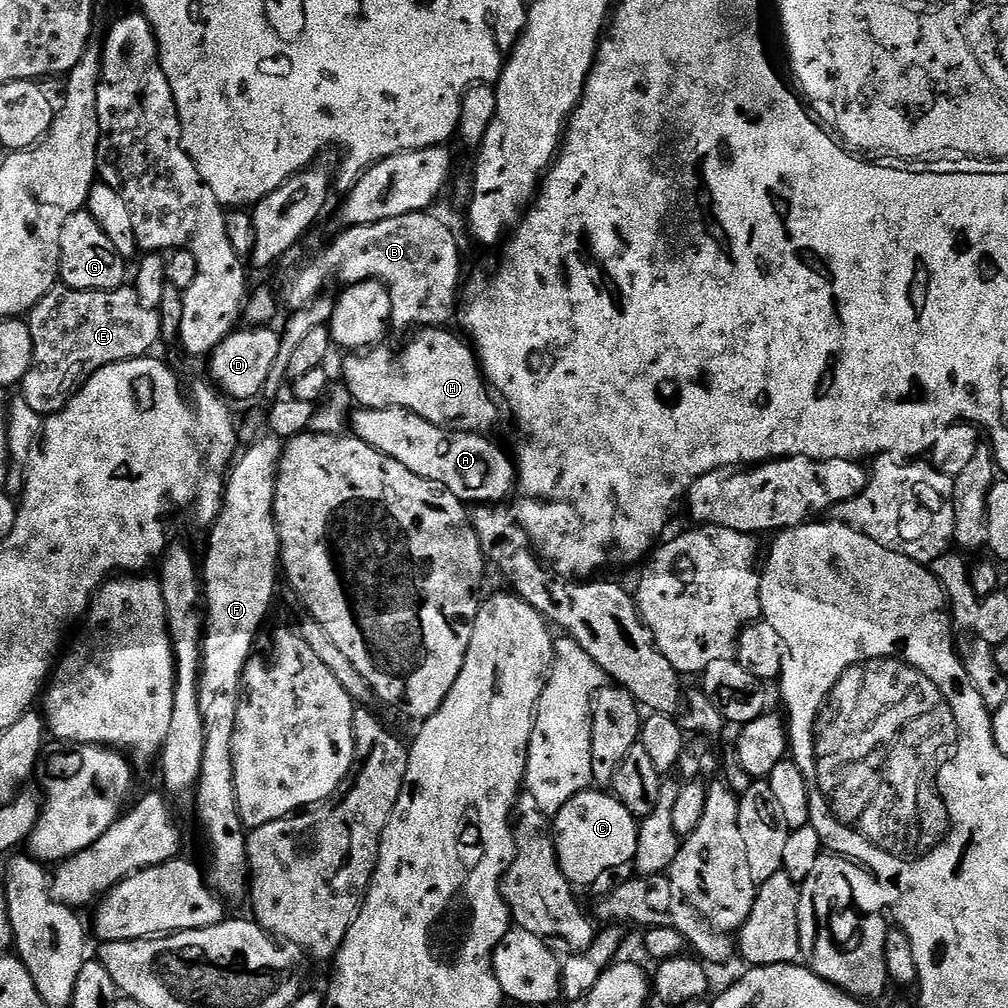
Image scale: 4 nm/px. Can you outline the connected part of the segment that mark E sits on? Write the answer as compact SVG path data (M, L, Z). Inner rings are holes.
M57 286L52 288L46 294L46 298L42 298L42 302L38 302L38 306L32 308L26 317L26 323L30 330L30 336L34 342L34 358L32 359L33 368L26 374L26 378L22 381L22 397L30 404L30 408L36 411L43 418L47 418L60 412L69 402L73 400L80 392L81 386L87 382L98 370L102 370L106 366L110 366L114 362L122 362L123 360L137 360L139 356L149 355L153 350L152 347L156 343L161 343L160 332L160 313L155 308L147 308L142 306L142 302L138 298L135 287L121 286L119 288L111 288L108 292L87 292L86 290L74 290Z

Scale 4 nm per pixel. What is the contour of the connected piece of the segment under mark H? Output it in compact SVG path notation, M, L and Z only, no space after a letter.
M444 326L417 331L401 356L395 356L385 346L377 346L363 354L345 355L342 383L361 408L405 408L439 428L491 433L500 416L501 405L488 397L490 388L473 345L463 339L460 341L448 331L452 330Z

